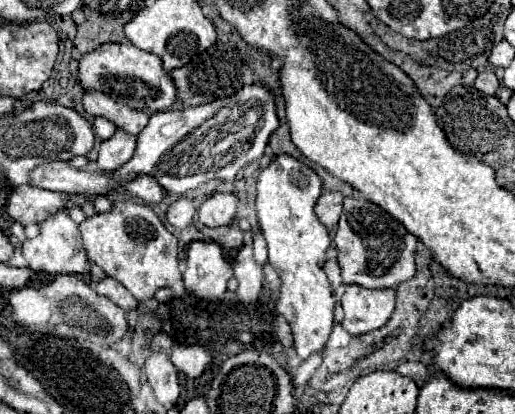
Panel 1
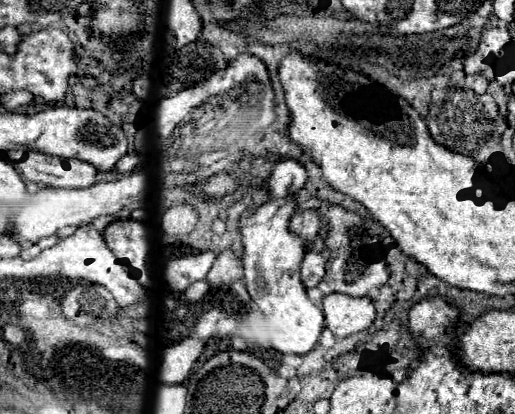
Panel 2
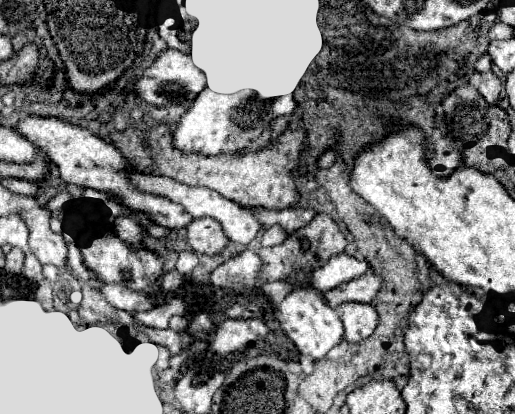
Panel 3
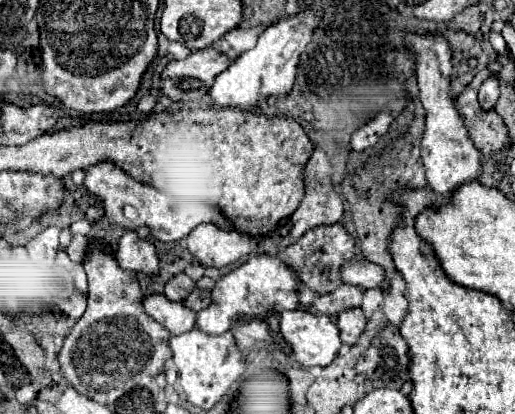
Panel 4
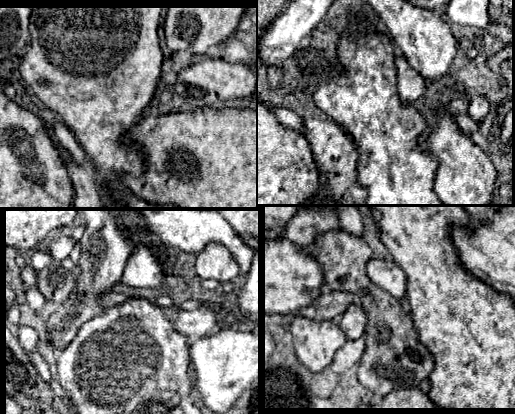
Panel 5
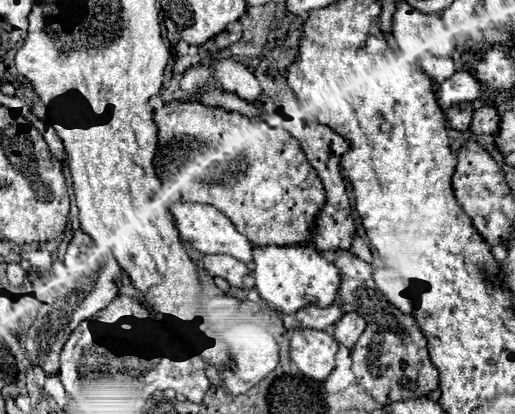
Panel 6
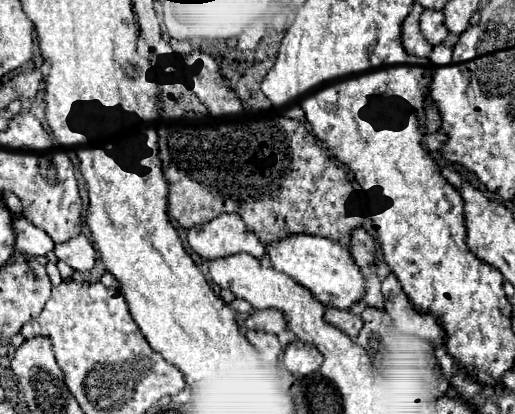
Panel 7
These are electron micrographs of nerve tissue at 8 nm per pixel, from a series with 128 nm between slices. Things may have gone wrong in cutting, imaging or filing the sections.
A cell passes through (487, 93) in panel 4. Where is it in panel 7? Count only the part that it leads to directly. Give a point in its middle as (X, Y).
(433, 142)

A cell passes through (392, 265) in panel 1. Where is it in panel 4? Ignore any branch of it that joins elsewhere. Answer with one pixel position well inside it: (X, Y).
(348, 297)

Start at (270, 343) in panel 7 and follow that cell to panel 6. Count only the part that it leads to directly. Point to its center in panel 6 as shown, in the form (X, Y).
(255, 353)

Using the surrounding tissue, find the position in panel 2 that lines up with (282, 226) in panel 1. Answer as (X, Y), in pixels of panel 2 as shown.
(258, 226)

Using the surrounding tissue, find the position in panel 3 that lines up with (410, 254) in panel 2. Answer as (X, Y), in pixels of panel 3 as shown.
(420, 254)

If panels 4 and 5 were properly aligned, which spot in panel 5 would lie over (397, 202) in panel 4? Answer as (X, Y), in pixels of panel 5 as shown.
(393, 199)

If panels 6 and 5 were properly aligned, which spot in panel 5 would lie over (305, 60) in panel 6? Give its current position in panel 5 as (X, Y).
(307, 53)

